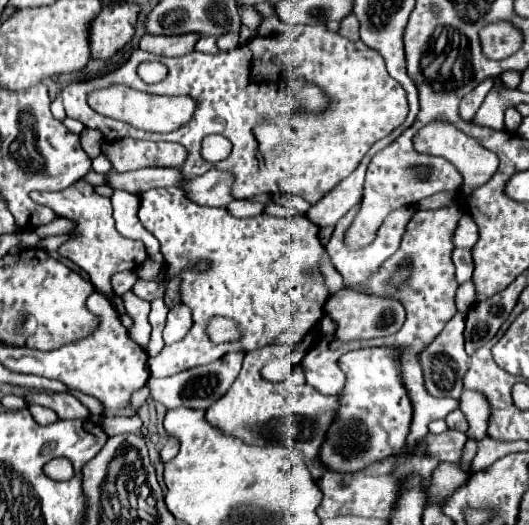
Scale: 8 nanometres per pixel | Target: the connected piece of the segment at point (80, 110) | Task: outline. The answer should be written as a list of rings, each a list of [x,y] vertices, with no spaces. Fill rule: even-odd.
[[[293,25],[279,37],[255,37],[251,43],[217,57],[193,51],[169,59],[135,49],[119,69],[95,79],[69,83],[63,89],[63,105],[67,117],[81,121],[87,129],[101,131],[105,141],[131,137],[183,145],[187,149],[187,161],[179,171],[187,177],[203,175],[213,167],[201,157],[201,141],[205,135],[219,133],[233,143],[231,155],[215,165],[235,177],[231,185],[233,199],[247,199],[259,193],[293,193],[311,205],[347,177],[377,139],[387,137],[407,117],[405,91],[387,75],[383,57],[363,41],[347,41],[345,37],[327,31],[325,25]],[[141,61],[161,61],[167,65],[167,79],[155,85],[143,83],[135,73],[135,67]],[[323,61],[329,63],[329,69],[323,69]],[[285,73],[303,77],[321,87],[329,95],[329,105],[321,113],[309,113],[305,109],[289,111],[289,93],[285,83],[281,83]],[[111,83],[123,83],[137,91],[159,95],[187,95],[197,101],[197,111],[191,121],[177,131],[139,131],[127,123],[101,117],[87,105],[89,91]],[[271,83],[277,87],[271,87]],[[263,121],[281,129],[281,143],[275,147],[273,159],[263,159],[257,145],[255,127]]]

